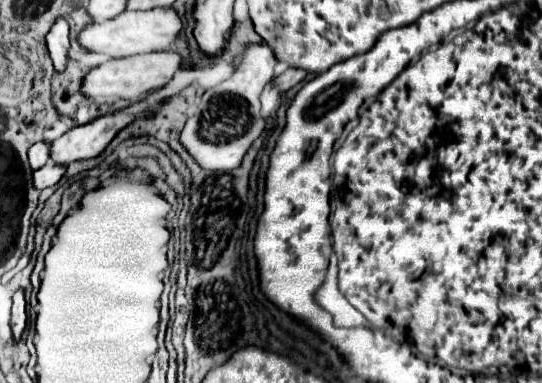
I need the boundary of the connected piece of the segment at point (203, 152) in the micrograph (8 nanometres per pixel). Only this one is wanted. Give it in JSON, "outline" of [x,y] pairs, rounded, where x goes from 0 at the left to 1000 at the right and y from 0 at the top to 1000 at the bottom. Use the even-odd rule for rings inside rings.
{"outline":[[[465,115],[450,136],[435,193],[373,251],[365,287],[343,313],[332,355],[332,371],[373,439],[421,449],[446,428],[450,402],[491,329],[487,308],[480,303],[480,245],[487,225],[506,209],[506,172],[509,146],[491,115]]]}

